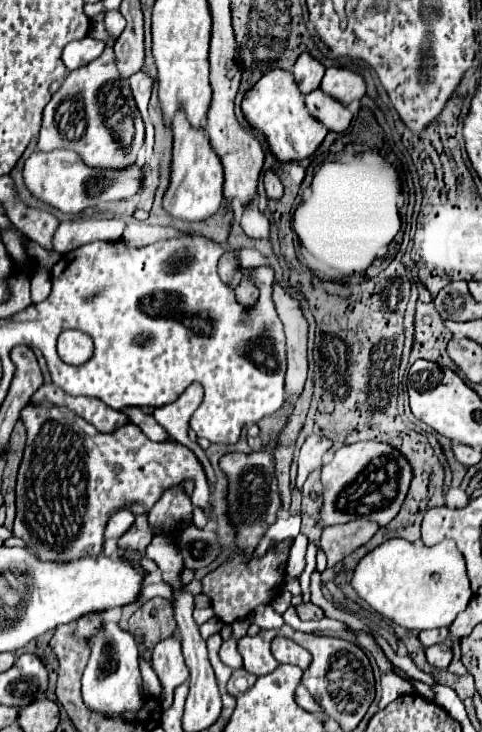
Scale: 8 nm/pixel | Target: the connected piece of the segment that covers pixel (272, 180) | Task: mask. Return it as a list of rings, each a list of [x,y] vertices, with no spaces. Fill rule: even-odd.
[[[271,169],[265,171],[263,173],[263,183],[265,183],[265,191],[267,191],[269,199],[279,199],[283,195],[283,185],[281,185],[275,171],[271,171]]]

